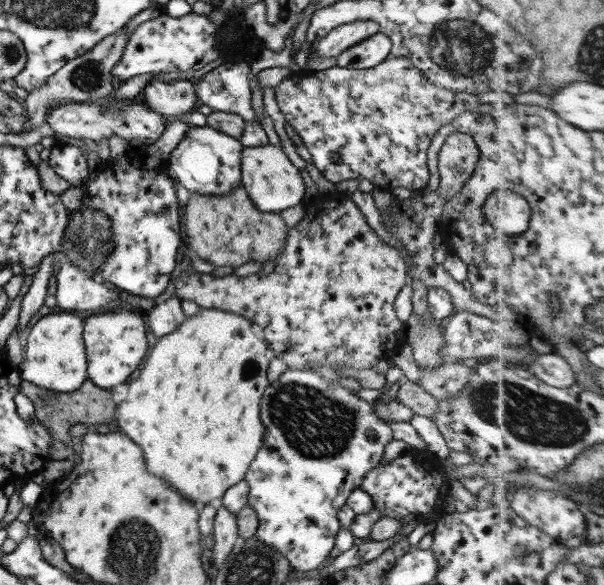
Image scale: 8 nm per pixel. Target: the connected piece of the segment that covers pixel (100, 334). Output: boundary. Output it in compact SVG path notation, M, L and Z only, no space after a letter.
M110 309L106 315L92 315L87 317L83 322L82 339L84 342L86 361L88 361L86 367L86 375L88 379L99 387L100 389L110 390L114 385L120 385L124 383L126 378L144 359L146 355L146 349L148 349L148 343L146 342L146 327L139 315L133 315L130 312L121 312L118 310Z

